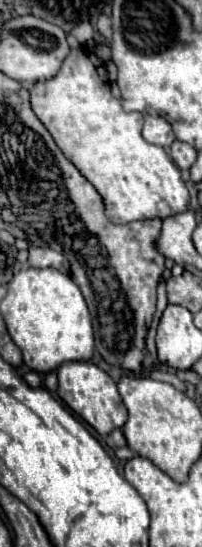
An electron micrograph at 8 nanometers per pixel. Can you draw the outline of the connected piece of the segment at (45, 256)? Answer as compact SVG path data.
M29 247L27 263L29 267L53 267L61 273L69 273L69 261L49 247Z

